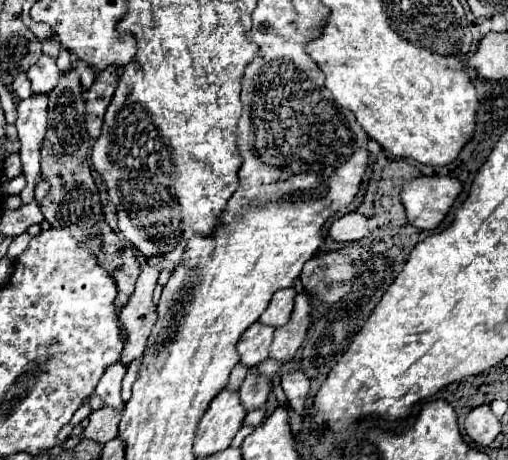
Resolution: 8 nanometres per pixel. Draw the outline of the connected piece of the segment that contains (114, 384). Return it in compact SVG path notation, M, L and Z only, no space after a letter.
M113 363L105 369L95 393L105 401L107 407L115 407L115 409L123 409L123 401L121 401L121 381L125 377L127 367L123 367L123 363Z

